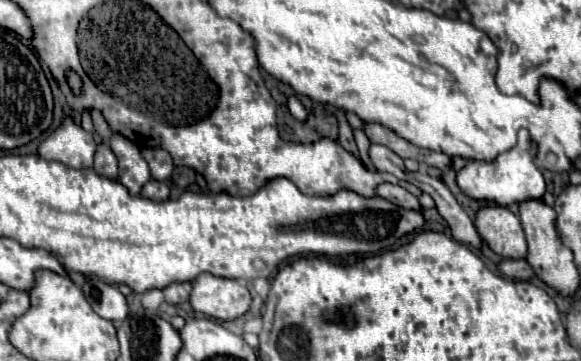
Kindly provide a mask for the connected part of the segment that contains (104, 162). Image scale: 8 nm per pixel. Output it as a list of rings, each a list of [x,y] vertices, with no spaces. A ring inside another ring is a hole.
[[[108,144],[98,146],[96,150],[96,158],[94,158],[94,172],[110,178],[110,180],[118,180],[118,164],[116,164],[116,156],[112,154]]]

